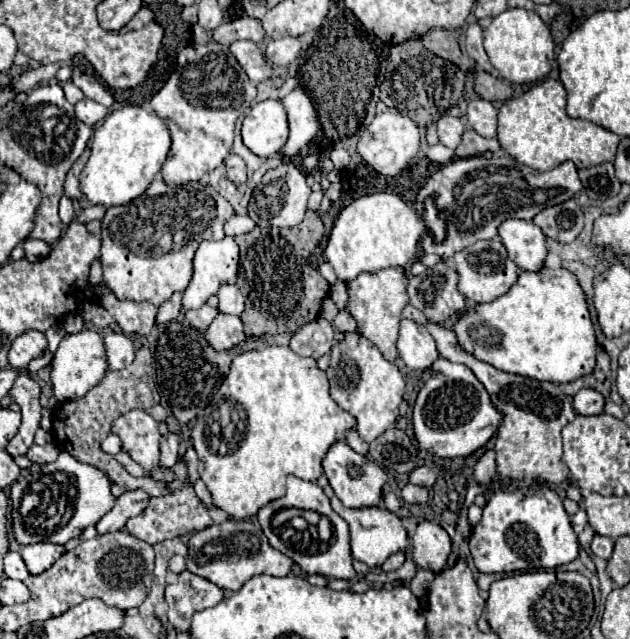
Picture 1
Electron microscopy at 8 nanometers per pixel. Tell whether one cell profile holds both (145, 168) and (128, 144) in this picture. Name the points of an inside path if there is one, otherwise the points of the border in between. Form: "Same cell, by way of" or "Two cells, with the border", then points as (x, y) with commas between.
Same cell, by way of (147, 169), (151, 164), (128, 161)

